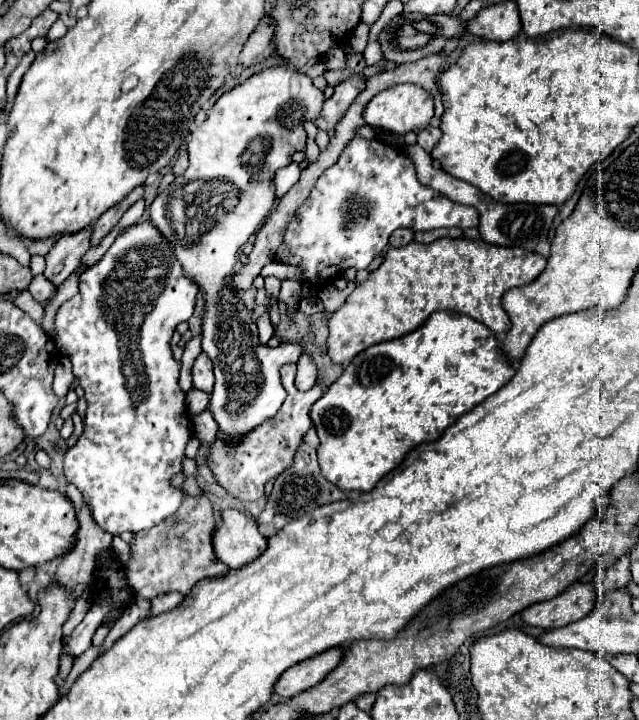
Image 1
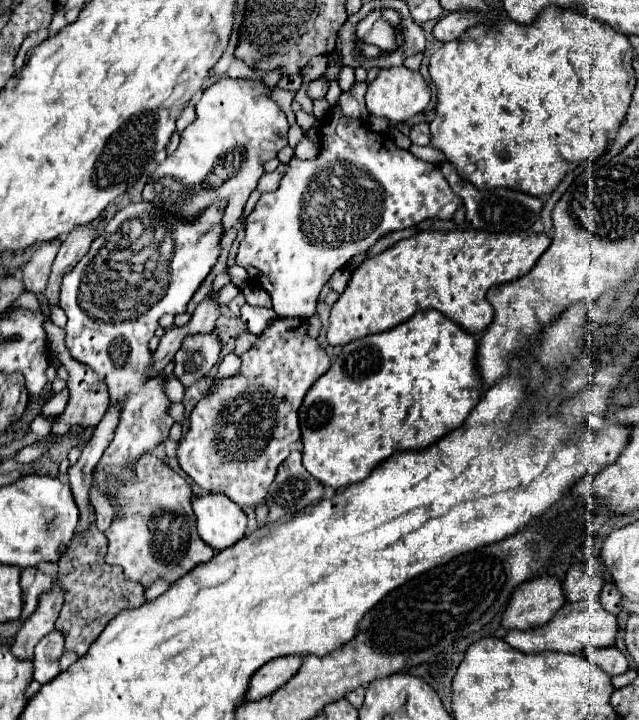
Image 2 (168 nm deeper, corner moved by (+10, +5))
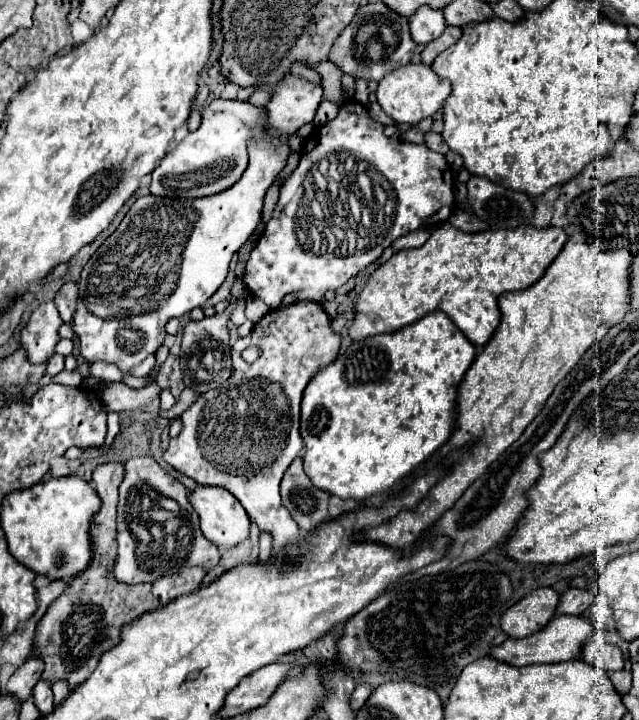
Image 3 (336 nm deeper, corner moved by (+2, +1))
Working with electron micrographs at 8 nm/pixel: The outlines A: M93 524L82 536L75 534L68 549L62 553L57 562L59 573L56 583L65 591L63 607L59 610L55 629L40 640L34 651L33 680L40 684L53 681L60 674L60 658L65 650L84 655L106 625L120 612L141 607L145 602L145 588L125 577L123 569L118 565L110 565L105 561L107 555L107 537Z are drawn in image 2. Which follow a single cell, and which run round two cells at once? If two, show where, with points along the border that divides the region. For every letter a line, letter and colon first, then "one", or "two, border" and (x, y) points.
A: two, border (55, 629), (62, 633), (65, 649)

